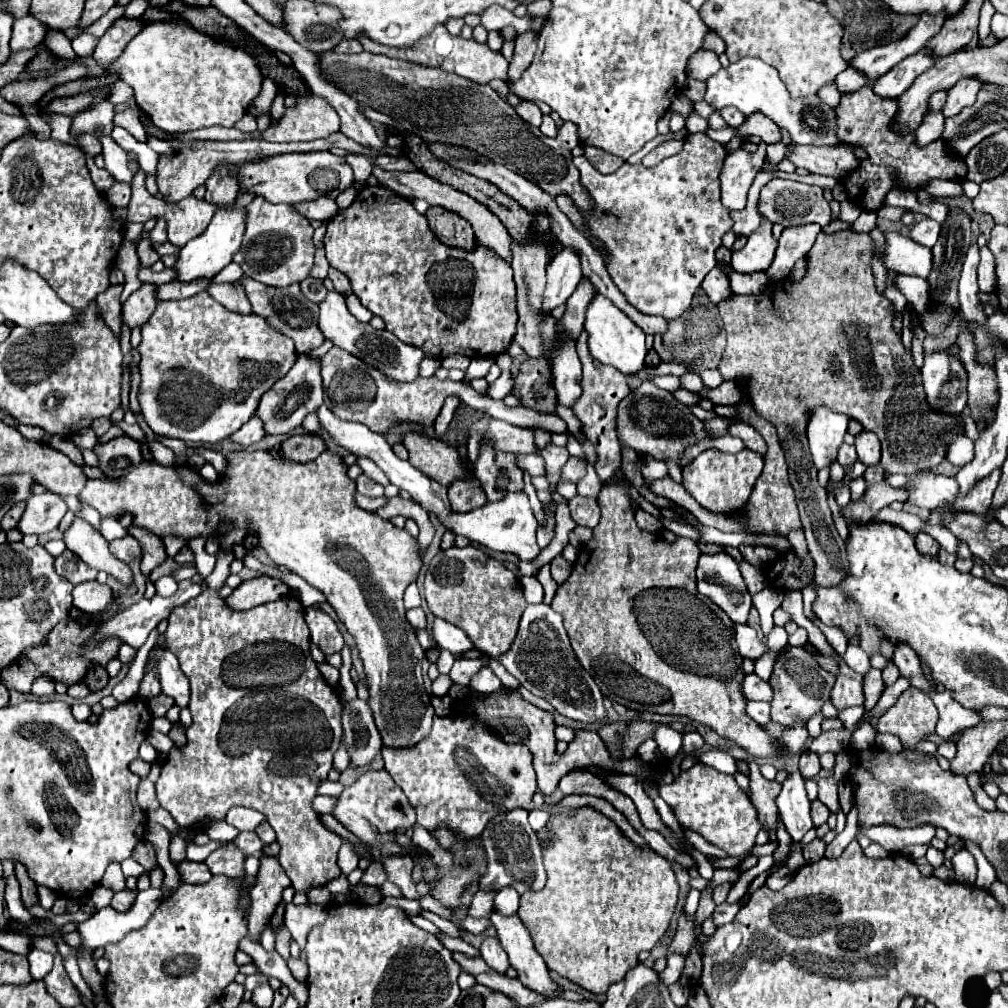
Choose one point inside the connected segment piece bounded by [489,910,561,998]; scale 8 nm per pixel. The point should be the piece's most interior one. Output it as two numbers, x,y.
514,937

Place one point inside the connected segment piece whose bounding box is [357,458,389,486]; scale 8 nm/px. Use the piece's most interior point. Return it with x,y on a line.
369,467

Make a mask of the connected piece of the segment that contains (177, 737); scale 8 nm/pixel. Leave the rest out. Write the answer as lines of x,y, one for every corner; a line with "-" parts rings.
175,723
172,725
168,736
174,742
177,747
182,747
186,744
187,739
185,735
185,728
180,723

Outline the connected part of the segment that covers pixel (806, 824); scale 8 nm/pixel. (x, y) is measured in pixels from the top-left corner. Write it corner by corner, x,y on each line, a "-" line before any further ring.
793,772
789,780
783,782
783,790
775,802
789,836
793,838
793,842
799,842
813,828
811,802
803,786
803,776

